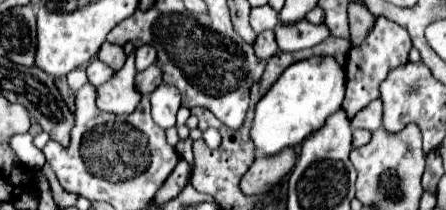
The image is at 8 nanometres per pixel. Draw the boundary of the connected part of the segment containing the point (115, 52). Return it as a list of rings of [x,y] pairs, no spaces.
[[[106,43],[106,45],[102,45],[102,49],[98,51],[98,59],[118,71],[118,69],[122,69],[122,65],[124,65],[124,61],[126,61],[126,53],[124,53],[124,49],[122,49],[120,45]]]

